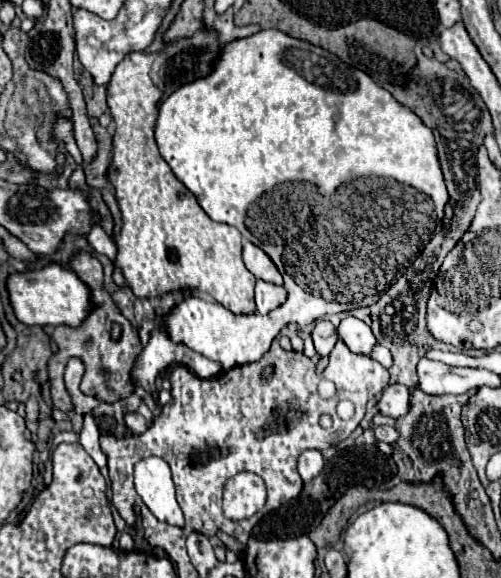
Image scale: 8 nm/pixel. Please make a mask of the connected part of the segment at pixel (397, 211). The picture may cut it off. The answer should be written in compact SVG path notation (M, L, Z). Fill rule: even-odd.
M261 30L247 38L237 38L225 44L209 76L199 78L191 84L179 86L171 96L167 96L165 102L161 102L157 124L155 124L155 140L163 160L171 166L173 174L193 192L193 196L197 198L199 206L207 212L207 216L213 218L215 222L225 222L235 226L241 232L241 236L245 236L249 242L259 246L273 260L273 264L277 266L277 270L281 272L285 280L287 302L265 316L257 312L247 316L237 316L229 312L225 306L221 306L219 302L209 302L207 298L189 296L163 318L163 324L171 340L183 342L191 350L203 354L205 358L221 362L223 370L257 362L269 350L273 340L279 336L281 328L285 328L289 322L311 324L321 316L329 316L335 312L349 312L355 308L375 304L387 292L387 288L393 282L397 282L397 278L407 270L409 262L421 252L421 248L427 242L427 236L433 236L435 226L443 218L445 202L449 200L443 174L437 162L433 132L409 108L401 106L387 90L377 86L365 72L345 64L335 54L323 48L313 46L305 40L291 38L281 30ZM279 238L299 238L299 240L291 240L293 244L285 244L281 240L281 248L279 248Z

